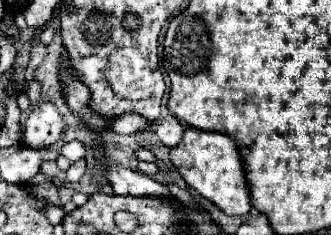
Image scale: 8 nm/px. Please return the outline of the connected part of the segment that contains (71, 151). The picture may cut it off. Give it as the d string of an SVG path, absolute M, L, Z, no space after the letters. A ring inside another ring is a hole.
M71 140L71 142L63 144L63 148L61 148L61 154L67 158L87 158L87 152L89 152L89 146L79 140Z

